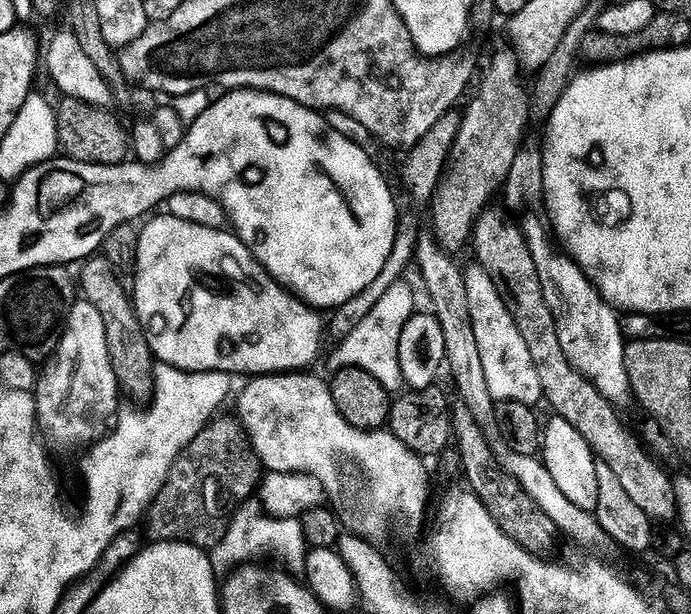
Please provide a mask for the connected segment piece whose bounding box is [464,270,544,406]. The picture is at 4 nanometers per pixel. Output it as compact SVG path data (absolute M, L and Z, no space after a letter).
M471 270L465 271L466 298L470 298L470 318L474 322L474 338L478 338L478 354L482 354L482 367L486 370L486 386L490 386L492 399L499 402L522 402L533 406L541 403L544 391L538 382L538 370L534 370L534 358L522 339L522 333L506 306L494 278L483 274L475 276Z

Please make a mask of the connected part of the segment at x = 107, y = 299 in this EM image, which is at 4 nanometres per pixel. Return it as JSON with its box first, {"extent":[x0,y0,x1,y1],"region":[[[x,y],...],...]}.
{"extent":[78,258,157,405],"region":[[[92,258],[83,268],[84,273],[78,276],[78,284],[82,289],[83,299],[92,304],[94,310],[102,314],[102,322],[106,322],[106,350],[110,350],[110,366],[114,366],[120,391],[136,404],[151,405],[152,397],[156,394],[157,361],[152,355],[152,347],[146,338],[144,327],[140,325],[133,297],[116,277],[117,269],[107,260]]]}

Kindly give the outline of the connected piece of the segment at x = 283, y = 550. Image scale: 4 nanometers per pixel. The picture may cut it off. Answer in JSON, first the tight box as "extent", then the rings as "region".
{"extent":[211,514,310,577],"region":[[[267,514],[259,515],[237,515],[232,523],[228,525],[226,538],[222,538],[222,542],[218,542],[218,546],[211,549],[212,565],[217,577],[227,577],[229,573],[241,566],[263,561],[260,560],[263,556],[269,556],[270,559],[277,560],[280,563],[277,565],[282,566],[283,571],[293,577],[303,577],[310,545],[304,540],[304,531],[299,519],[278,520],[276,517]]]}

